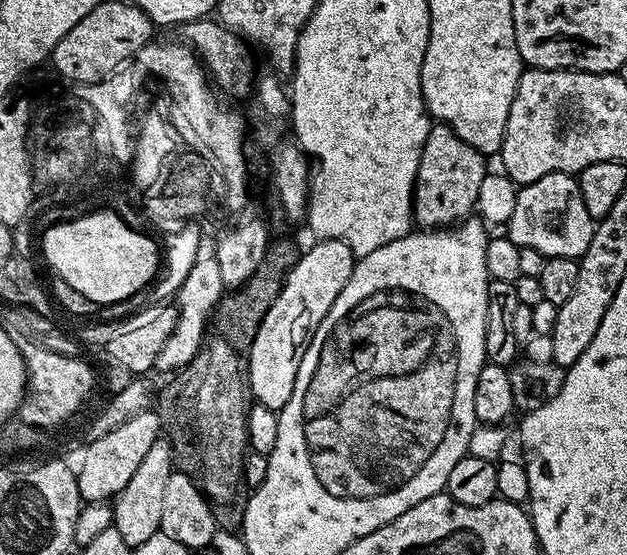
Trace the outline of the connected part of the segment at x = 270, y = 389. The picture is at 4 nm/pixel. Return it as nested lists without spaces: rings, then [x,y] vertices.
[[[317,240],[309,251],[302,253],[297,263],[289,269],[279,296],[275,296],[275,304],[263,316],[259,324],[259,332],[255,332],[255,340],[247,355],[247,386],[255,399],[256,405],[266,406],[280,412],[291,400],[291,392],[295,392],[295,376],[299,376],[299,364],[303,360],[303,352],[307,352],[314,332],[319,328],[323,316],[331,312],[331,304],[335,304],[335,296],[343,292],[343,284],[351,276],[355,259],[351,248],[340,240]]]

